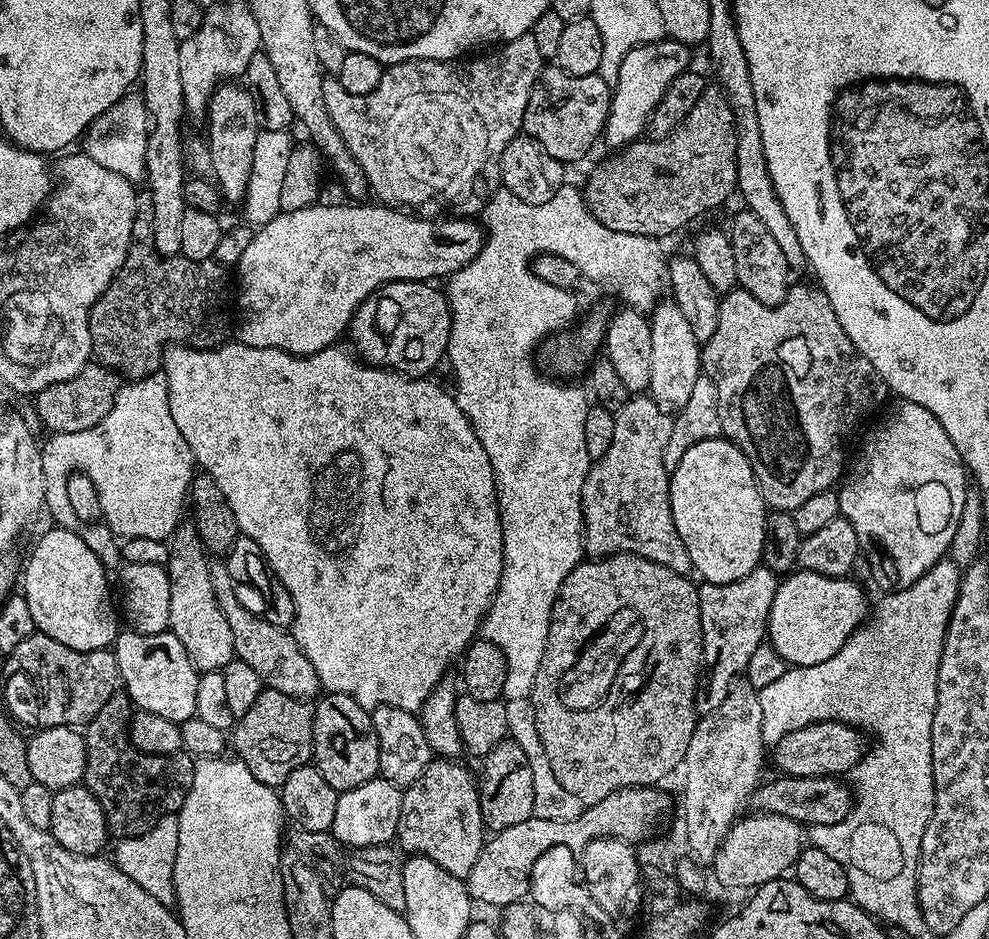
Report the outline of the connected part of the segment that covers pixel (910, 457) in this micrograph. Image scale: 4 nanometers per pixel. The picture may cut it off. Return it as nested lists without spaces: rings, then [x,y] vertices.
[[[905,400],[897,405],[865,434],[838,488],[840,515],[854,526],[854,534],[858,534],[858,542],[866,560],[868,556],[873,574],[892,590],[910,587],[949,555],[948,547],[954,542],[954,530],[958,530],[958,518],[962,518],[962,506],[970,490],[966,466],[960,461],[958,450],[954,450],[954,442],[950,442],[950,434],[946,434],[942,422],[921,404]]]

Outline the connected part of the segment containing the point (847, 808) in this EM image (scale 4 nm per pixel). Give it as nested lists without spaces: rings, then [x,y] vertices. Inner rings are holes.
[[[783,774],[775,777],[777,780],[765,779],[752,791],[750,801],[751,807],[760,814],[774,814],[775,816],[785,816],[794,823],[801,826],[830,826],[834,822],[840,822],[846,818],[846,814],[852,810],[854,797],[851,787],[847,783],[843,784],[843,779],[834,776],[815,776],[814,778],[798,778],[797,776],[786,776]]]

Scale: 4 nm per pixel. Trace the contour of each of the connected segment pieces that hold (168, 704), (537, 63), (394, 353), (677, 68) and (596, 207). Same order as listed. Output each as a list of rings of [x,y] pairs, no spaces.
[[[124,630],[114,641],[120,682],[129,701],[139,711],[159,714],[181,724],[196,715],[200,672],[190,662],[186,646],[167,630],[158,634],[138,634]]]
[[[531,32],[522,34],[513,40],[503,41],[499,46],[493,47],[483,54],[473,56],[476,56],[473,60],[464,60],[465,58],[454,60],[407,60],[401,64],[385,67],[382,82],[378,82],[378,90],[374,90],[370,94],[350,94],[350,90],[346,90],[346,86],[342,86],[339,78],[332,74],[325,75],[322,82],[322,94],[326,98],[326,108],[330,110],[330,118],[338,130],[338,134],[342,134],[350,154],[366,174],[371,195],[381,205],[399,209],[407,206],[412,210],[420,210],[423,204],[464,204],[475,194],[476,183],[483,176],[494,181],[499,177],[502,150],[506,150],[506,146],[513,138],[521,135],[524,127],[524,115],[526,114],[526,102],[530,102],[530,90],[534,90],[534,82],[539,78],[540,71],[546,67],[546,61],[544,55],[538,50],[537,44],[534,43]]]
[[[399,280],[374,290],[362,302],[362,306],[358,306],[350,325],[351,347],[360,359],[378,368],[391,368],[393,372],[400,372],[403,376],[424,378],[432,374],[436,363],[445,359],[452,329],[452,312],[448,308],[447,295],[441,289],[439,292],[436,286],[435,283],[423,280]]]
[[[671,38],[658,40],[655,44],[643,44],[630,50],[630,54],[626,54],[626,58],[622,58],[622,70],[618,70],[618,78],[612,88],[612,105],[608,111],[608,120],[604,123],[604,132],[608,134],[610,132],[643,133],[648,122],[648,115],[654,110],[654,106],[662,98],[662,94],[666,92],[670,82],[674,82],[674,78],[689,67],[688,52],[689,49],[685,45],[679,44],[677,40]]]
[[[705,87],[694,110],[666,138],[633,140],[633,144],[602,161],[582,184],[590,214],[610,230],[665,238],[691,220],[722,207],[737,191],[736,119],[719,87]]]

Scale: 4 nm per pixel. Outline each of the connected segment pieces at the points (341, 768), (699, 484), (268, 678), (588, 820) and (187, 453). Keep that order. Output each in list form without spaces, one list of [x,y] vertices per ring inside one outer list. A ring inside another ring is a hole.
[[[328,692],[321,695],[315,701],[312,710],[312,760],[316,769],[322,774],[322,778],[326,778],[326,782],[330,782],[330,786],[334,786],[337,794],[350,790],[354,786],[362,786],[362,782],[367,780],[377,779],[380,771],[378,766],[378,734],[374,734],[371,711],[358,706],[358,702],[354,702],[354,698],[341,692]]]
[[[717,438],[707,440],[706,442],[698,442],[694,446],[690,446],[690,450],[686,450],[686,454],[682,454],[682,458],[670,472],[670,510],[674,514],[674,526],[678,530],[678,538],[682,538],[682,546],[686,546],[686,554],[690,554],[690,562],[692,563],[695,575],[700,575],[699,579],[701,581],[710,584],[734,582],[738,578],[746,578],[746,574],[750,574],[750,570],[754,570],[761,563],[764,555],[766,505],[760,493],[760,488],[756,485],[756,475],[746,458],[746,454],[738,445],[732,443],[731,440]]]
[[[210,563],[210,574],[214,594],[226,614],[226,622],[230,622],[230,634],[234,634],[235,659],[246,662],[246,666],[254,666],[267,687],[299,700],[311,701],[321,691],[320,679],[296,641],[285,629],[274,626],[263,615],[255,616],[246,605],[236,604],[238,588],[228,577],[227,563]]]
[[[660,786],[623,788],[614,794],[606,794],[606,798],[602,798],[602,802],[587,805],[583,814],[573,820],[554,822],[550,818],[538,818],[532,815],[526,822],[517,822],[514,826],[506,826],[506,830],[495,833],[478,854],[478,862],[474,862],[474,870],[470,870],[470,874],[466,878],[469,897],[476,902],[481,900],[484,904],[493,904],[496,910],[503,909],[505,905],[521,899],[529,891],[529,876],[534,862],[554,846],[568,846],[575,850],[582,850],[591,840],[598,838],[614,838],[629,842],[648,839],[657,831],[655,828],[663,822],[664,815],[672,808],[671,798],[662,789],[663,787]]]
[[[152,373],[138,381],[131,381],[129,385],[121,385],[110,413],[98,425],[90,430],[53,433],[43,441],[40,452],[46,479],[44,505],[53,523],[65,525],[68,519],[68,480],[73,474],[83,474],[90,478],[98,492],[103,523],[106,522],[119,538],[144,537],[167,541],[181,523],[182,508],[184,506],[185,509],[191,491],[195,460],[186,438],[182,437],[181,430],[171,417],[168,379],[164,374]]]

